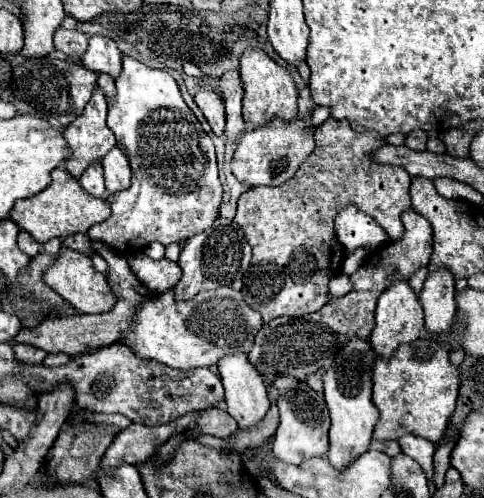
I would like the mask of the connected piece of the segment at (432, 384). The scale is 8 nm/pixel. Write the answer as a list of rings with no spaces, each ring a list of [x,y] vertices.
[[[418,338],[400,346],[390,362],[378,358],[372,368],[372,402],[380,412],[374,428],[374,440],[398,440],[404,434],[414,434],[436,444],[454,412],[460,388],[460,370],[450,368],[448,350],[436,342]]]

